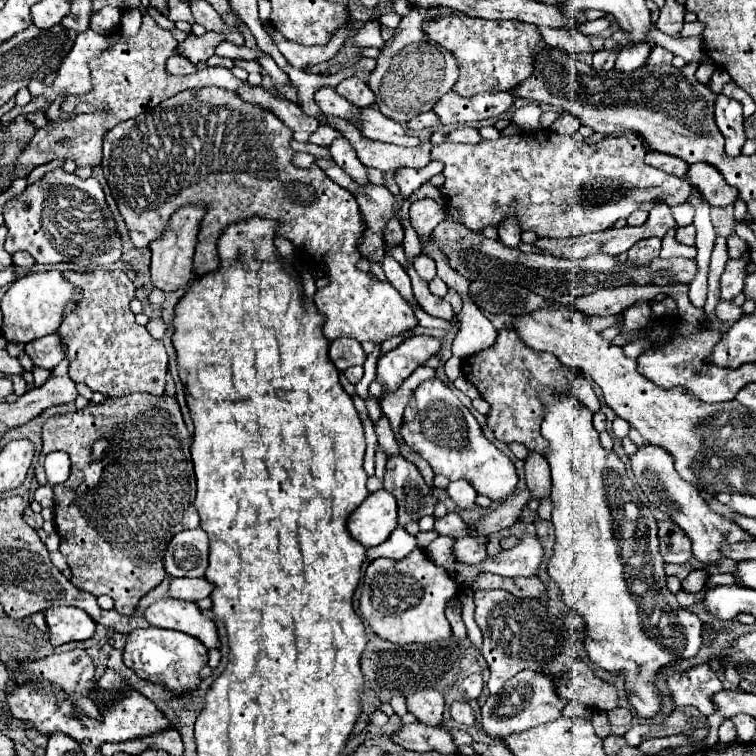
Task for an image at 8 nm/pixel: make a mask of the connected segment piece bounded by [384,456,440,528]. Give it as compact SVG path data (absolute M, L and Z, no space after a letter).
M390 458L386 464L384 488L398 500L398 526L418 522L422 516L432 516L438 496L426 486L420 470L406 458Z

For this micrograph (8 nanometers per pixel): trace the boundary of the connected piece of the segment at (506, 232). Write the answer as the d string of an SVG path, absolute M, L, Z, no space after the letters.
M502 222L502 226L498 226L498 236L500 242L508 248L518 248L520 244L520 232L518 226L514 226L514 222Z

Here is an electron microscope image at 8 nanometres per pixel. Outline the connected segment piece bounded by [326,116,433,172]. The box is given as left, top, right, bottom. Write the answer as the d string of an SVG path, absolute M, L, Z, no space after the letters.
M326 116L326 124L338 128L352 144L352 148L356 150L360 162L364 166L374 166L374 168L382 171L396 171L402 168L420 168L420 164L428 164L430 162L430 150L433 147L431 142L425 142L420 148L404 148L404 146L396 146L396 144L380 144L380 142L372 142L366 140L358 130L354 130L354 126L346 126L344 122L338 122L338 118L330 118Z

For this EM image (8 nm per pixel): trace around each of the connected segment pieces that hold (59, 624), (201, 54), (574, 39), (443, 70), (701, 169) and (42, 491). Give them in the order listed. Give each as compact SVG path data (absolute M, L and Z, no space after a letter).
M50 608L44 612L44 616L50 628L48 636L54 646L94 636L94 620L80 608Z
M206 32L204 36L188 36L184 42L178 44L178 50L182 50L182 54L190 58L190 62L198 64L198 62L206 62L214 54L214 48L220 42L224 42L224 34Z
M538 26L540 36L544 38L544 42L552 48L562 48L568 50L570 54L576 52L594 52L588 38L576 30L556 30L556 28L548 28L548 26Z
M444 6L412 8L412 12L400 20L392 40L388 40L386 46L380 50L380 56L376 58L378 66L370 74L368 86L376 94L376 104L386 118L392 118L396 122L408 122L416 114L432 110L434 104L456 84L458 62L446 48L436 48L434 42L428 42L422 30L424 22L440 18L442 12Z
M706 164L690 166L688 180L694 188L698 188L704 202L710 208L730 206L738 198L738 190L734 190L732 186L726 186L726 180L712 166L706 166Z
M40 486L34 494L34 500L40 504L40 506L52 506L52 488L50 486Z

